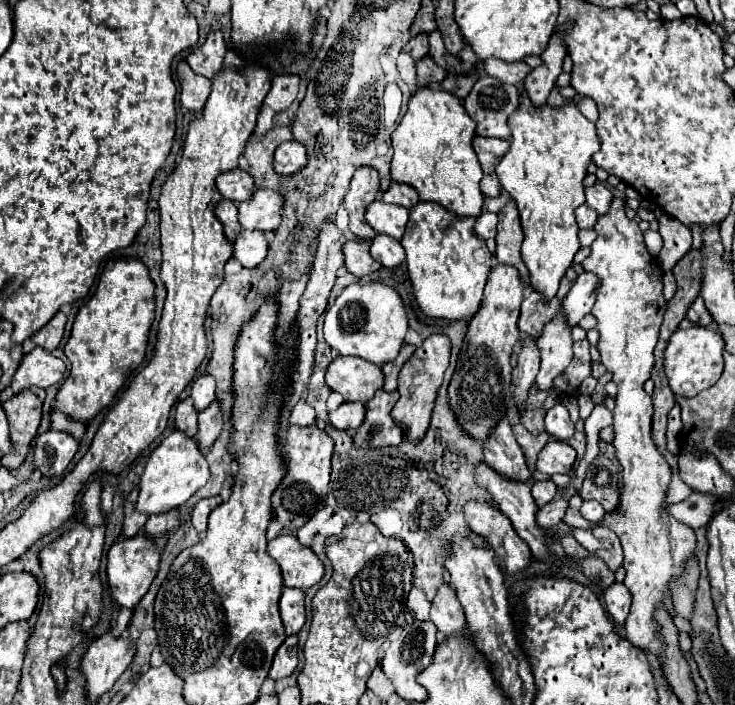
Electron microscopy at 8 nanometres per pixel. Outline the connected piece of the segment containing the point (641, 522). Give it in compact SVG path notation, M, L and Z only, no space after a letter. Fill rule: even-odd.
M612 199L610 209L606 215L598 217L598 223L594 227L598 233L596 241L590 245L592 253L590 257L584 259L582 267L586 271L592 271L600 277L600 287L598 287L598 299L592 309L592 315L598 319L598 331L600 331L600 341L598 341L598 351L602 357L602 363L606 369L614 375L614 383L618 385L618 395L616 395L616 409L614 409L614 431L616 437L612 441L616 459L622 465L622 493L620 493L620 505L614 511L608 511L600 523L593 523L584 519L579 510L568 507L563 522L568 526L583 529L592 529L594 526L608 527L612 529L618 539L622 541L624 549L624 569L626 569L626 579L624 585L632 593L632 607L628 621L624 625L626 629L626 639L642 649L644 653L650 653L658 657L660 661L664 659L664 649L666 641L660 635L660 625L656 625L654 613L658 605L666 603L666 597L670 595L670 581L680 579L686 569L686 561L694 557L694 547L696 547L696 535L694 529L676 517L668 513L668 503L666 503L666 491L672 481L672 469L666 463L664 455L658 451L654 439L652 439L652 397L644 391L644 383L650 379L652 367L654 367L654 345L658 341L658 329L664 319L667 305L664 295L662 295L662 269L660 265L654 263L654 257L648 253L646 243L644 243L644 233L640 231L638 223L628 219L624 213L624 201L622 199Z

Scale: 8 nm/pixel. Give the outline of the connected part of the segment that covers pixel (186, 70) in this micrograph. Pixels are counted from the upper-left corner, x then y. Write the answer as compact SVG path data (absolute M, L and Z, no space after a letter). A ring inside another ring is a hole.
M180 61L178 63L178 79L180 79L180 85L182 85L182 93L180 93L180 105L184 109L188 109L190 113L194 115L200 115L210 93L212 93L212 81L206 79L206 77L200 77L196 75L188 65L186 61Z

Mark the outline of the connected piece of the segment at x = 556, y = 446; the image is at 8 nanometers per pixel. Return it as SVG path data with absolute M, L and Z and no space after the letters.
M550 441L538 455L536 467L546 475L570 473L576 463L576 451L564 441Z

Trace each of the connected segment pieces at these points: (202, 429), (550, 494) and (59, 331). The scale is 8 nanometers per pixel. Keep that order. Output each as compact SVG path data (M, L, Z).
M214 399L204 411L200 411L200 417L198 417L198 445L200 449L204 447L210 447L218 435L222 433L222 427L224 427L224 417L222 417L222 409L218 405L218 399Z
M536 481L532 485L532 497L538 507L548 505L554 499L554 495L556 495L556 485L552 481Z
M58 311L58 313L50 319L50 323L44 325L44 327L42 327L38 333L34 333L30 339L32 339L38 347L42 347L42 349L46 349L46 351L54 351L54 349L60 345L60 341L62 341L64 325L66 325L66 315L64 315L62 311Z

